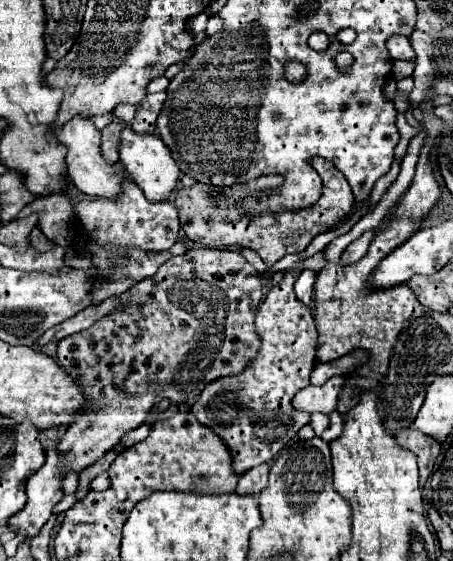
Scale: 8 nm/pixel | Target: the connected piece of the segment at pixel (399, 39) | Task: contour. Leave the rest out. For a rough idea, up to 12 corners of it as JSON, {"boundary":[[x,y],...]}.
{"boundary":[[405,36],[387,40],[389,54],[397,60],[413,60],[415,52]]}

